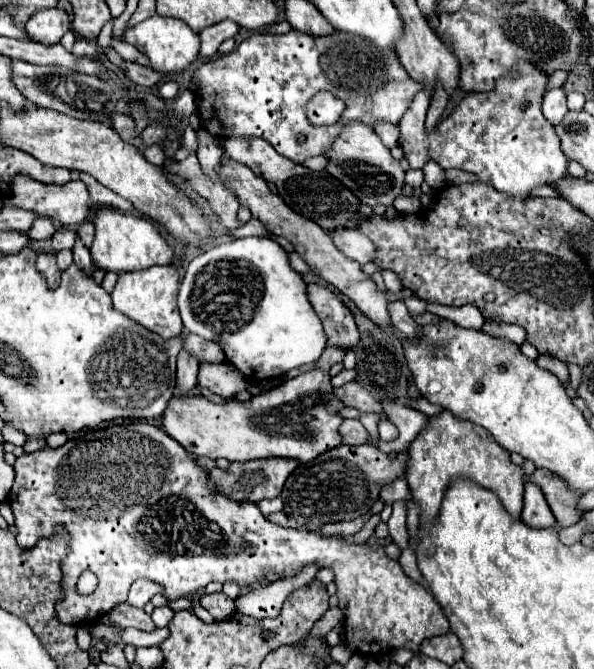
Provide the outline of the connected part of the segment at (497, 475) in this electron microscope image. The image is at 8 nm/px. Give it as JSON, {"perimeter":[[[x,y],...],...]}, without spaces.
{"perimeter":[[[440,411],[438,415],[428,417],[430,423],[426,423],[426,429],[418,433],[418,437],[408,445],[408,461],[406,461],[406,481],[414,493],[414,499],[422,507],[420,521],[430,521],[438,515],[440,501],[446,493],[446,487],[450,479],[456,479],[460,475],[466,475],[480,483],[482,487],[494,491],[504,507],[514,515],[520,517],[522,511],[522,497],[524,497],[524,471],[522,467],[514,465],[510,461],[510,453],[502,449],[490,433],[486,433],[482,427],[460,419],[452,415],[450,411]]]}

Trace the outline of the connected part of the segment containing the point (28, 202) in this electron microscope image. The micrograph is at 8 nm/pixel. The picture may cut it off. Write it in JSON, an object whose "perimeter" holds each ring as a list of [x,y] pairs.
{"perimeter":[[[16,175],[14,181],[12,181],[12,197],[4,199],[4,205],[14,205],[14,207],[20,207],[20,209],[38,213],[38,215],[46,215],[46,217],[56,219],[64,225],[80,225],[92,213],[90,193],[80,179],[68,181],[66,185],[46,185],[46,183],[40,183],[32,177],[28,177],[28,175],[26,177]]]}

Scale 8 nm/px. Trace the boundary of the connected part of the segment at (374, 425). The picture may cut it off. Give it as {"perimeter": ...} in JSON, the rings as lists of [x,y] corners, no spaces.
{"perimeter":[[[362,413],[360,415],[360,421],[362,421],[362,425],[368,429],[368,433],[370,433],[370,437],[372,439],[376,439],[378,437],[378,423],[380,423],[380,415],[378,413]]]}

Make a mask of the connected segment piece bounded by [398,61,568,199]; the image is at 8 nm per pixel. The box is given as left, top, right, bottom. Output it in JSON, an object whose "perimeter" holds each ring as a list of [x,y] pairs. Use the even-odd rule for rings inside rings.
{"perimeter":[[[516,61],[512,71],[506,73],[492,91],[468,93],[432,131],[426,129],[430,95],[420,91],[398,123],[398,143],[404,149],[404,159],[412,169],[422,169],[428,161],[434,161],[442,169],[470,171],[502,193],[524,199],[530,197],[534,187],[554,183],[568,175],[568,157],[558,145],[554,125],[542,115],[542,97],[548,79],[550,75],[534,63]]]}

